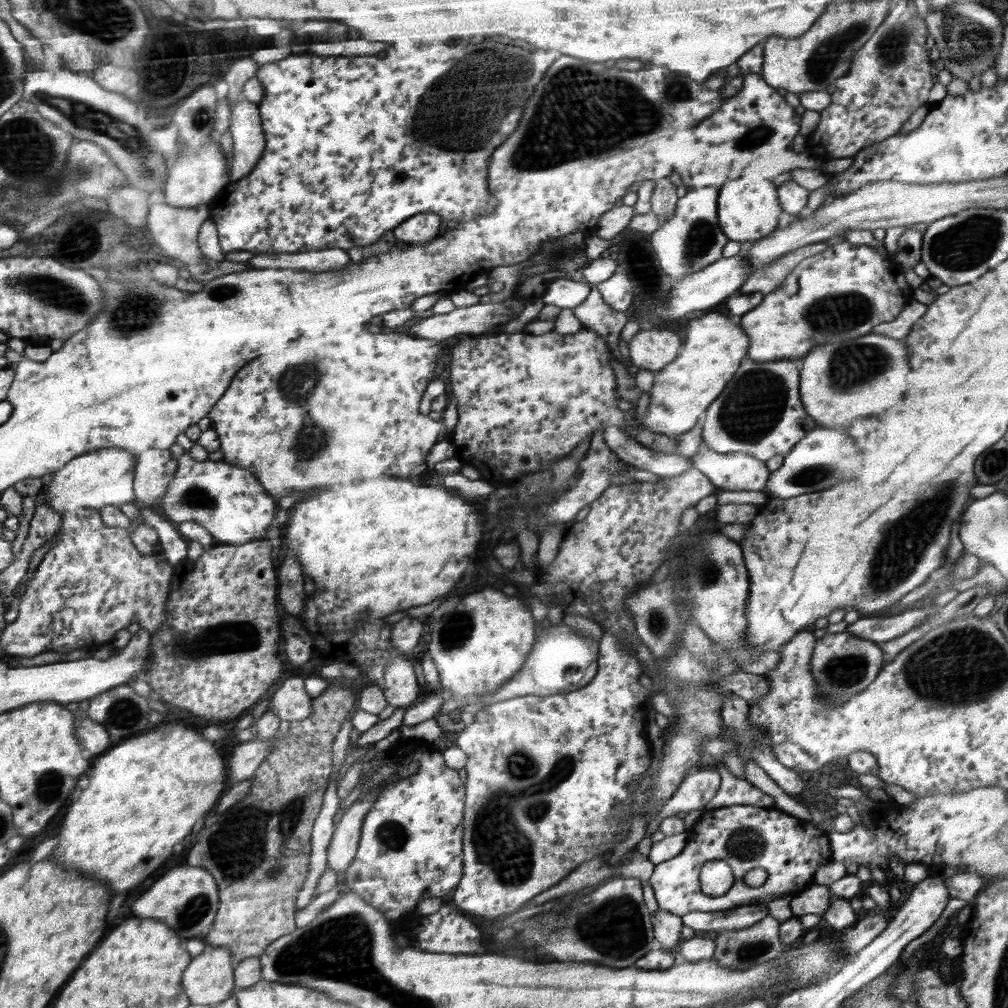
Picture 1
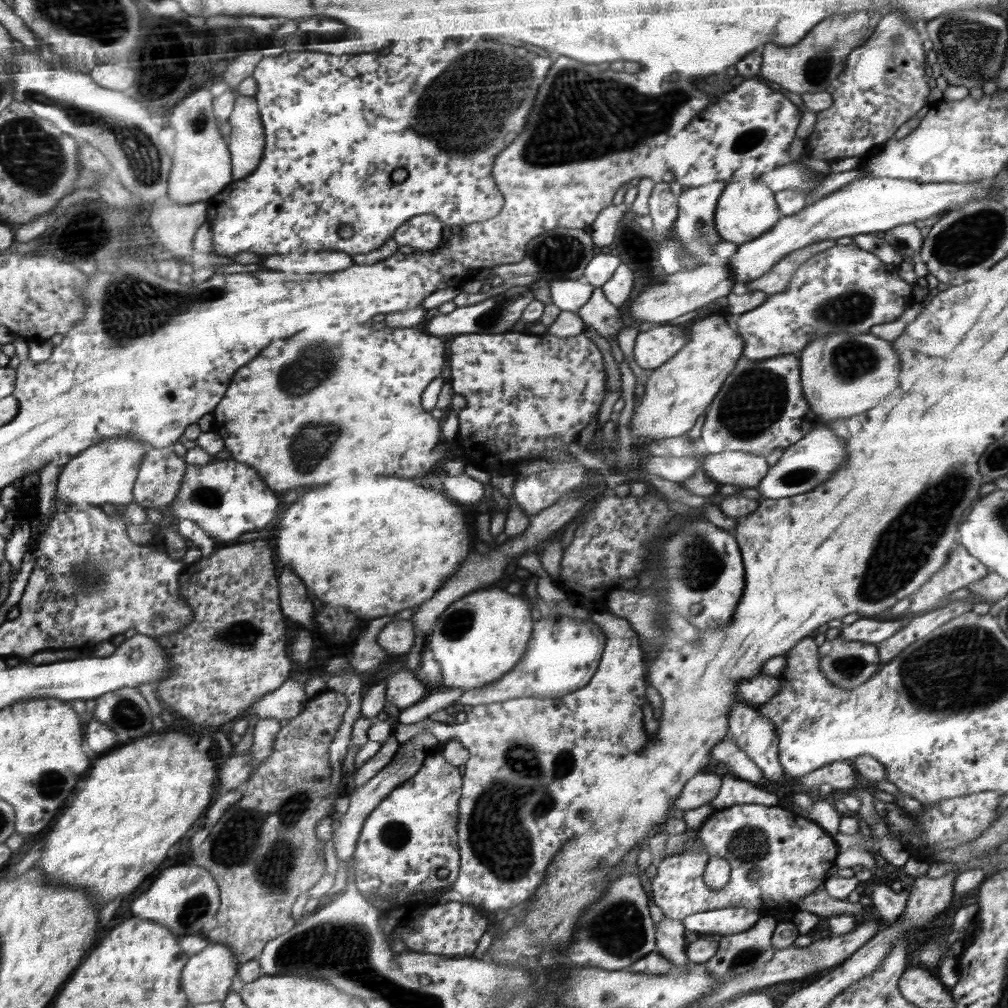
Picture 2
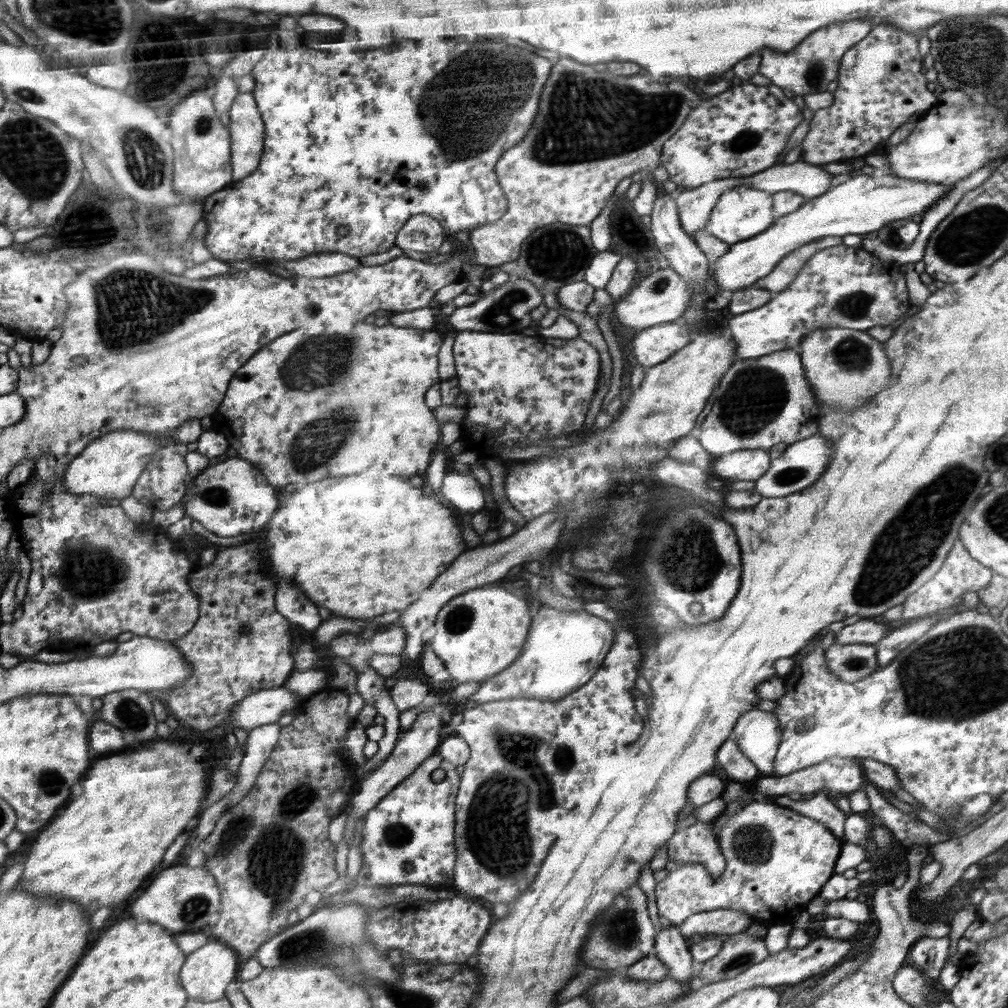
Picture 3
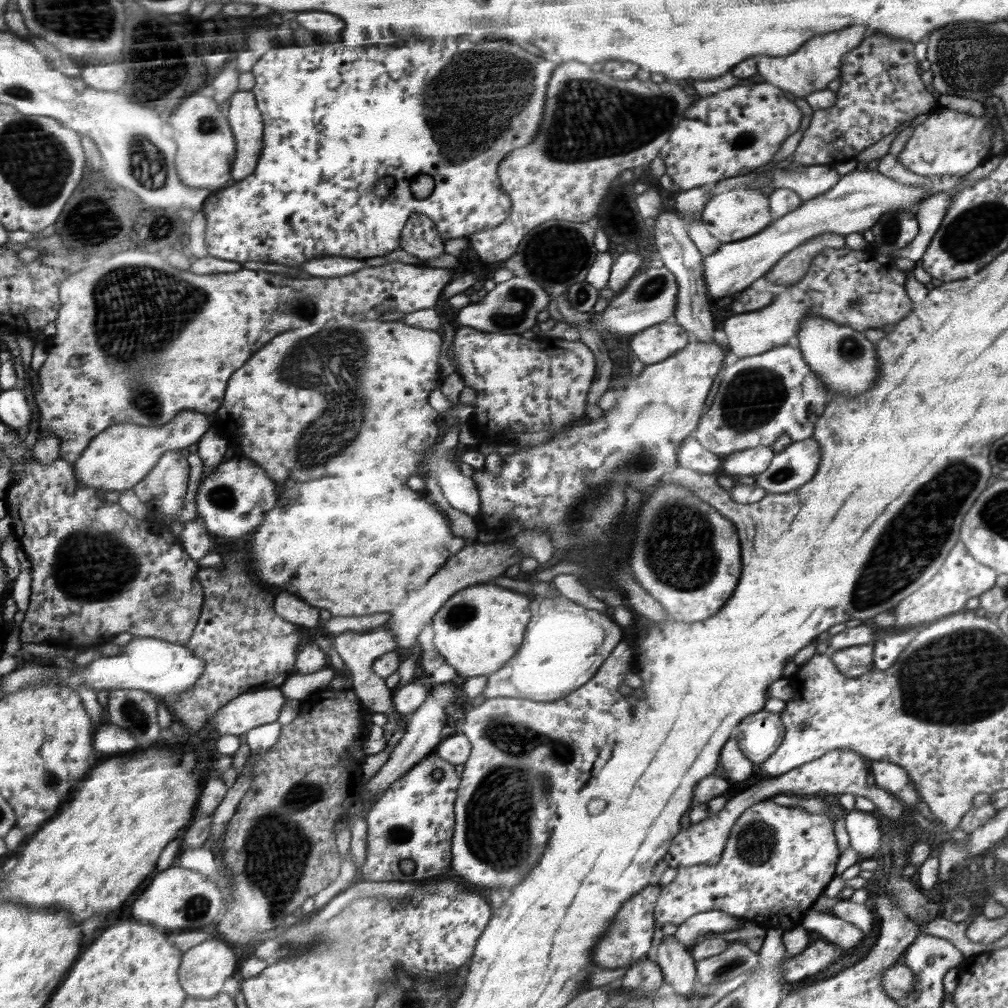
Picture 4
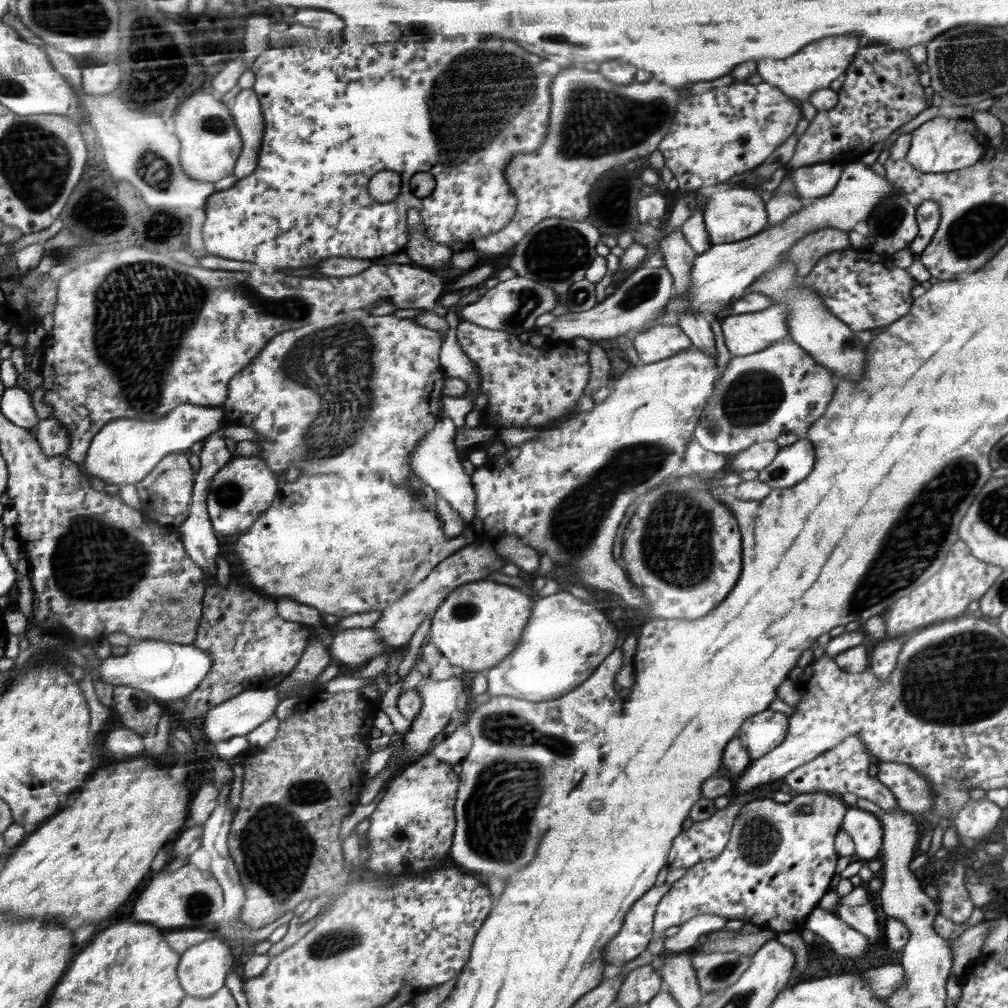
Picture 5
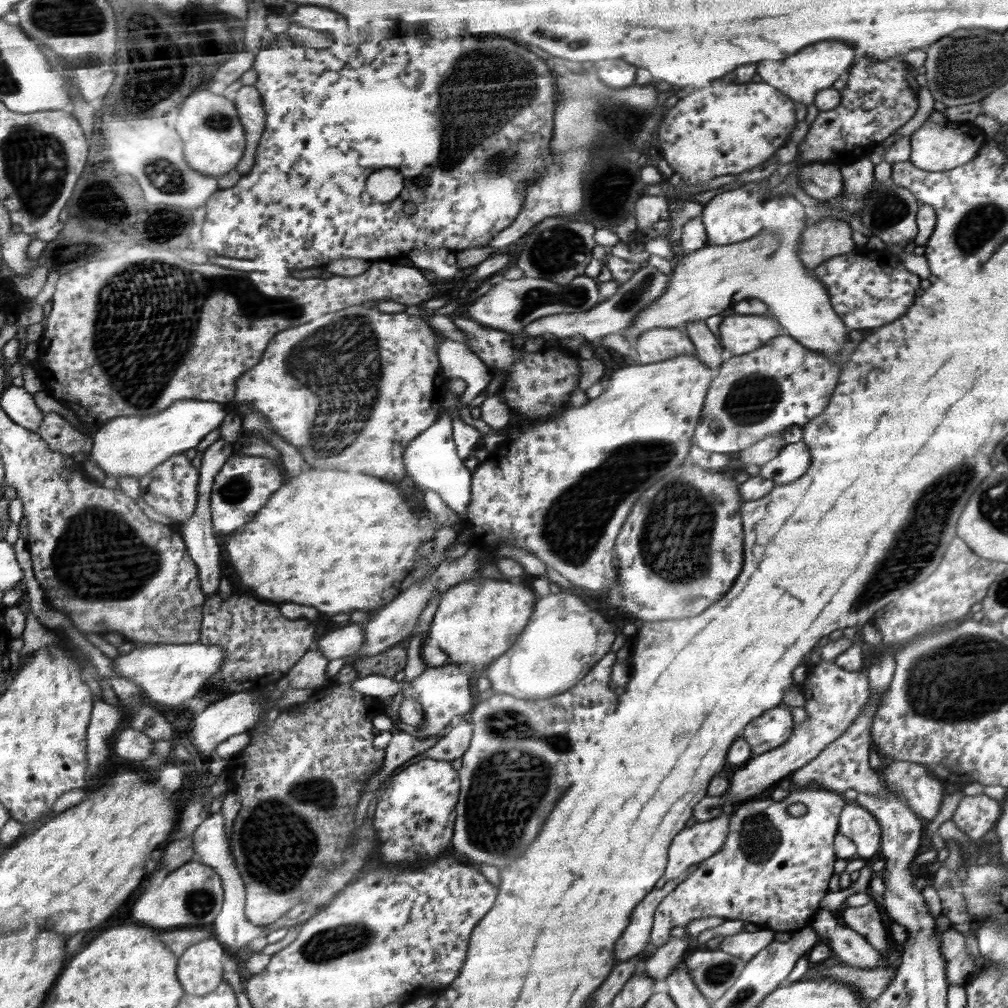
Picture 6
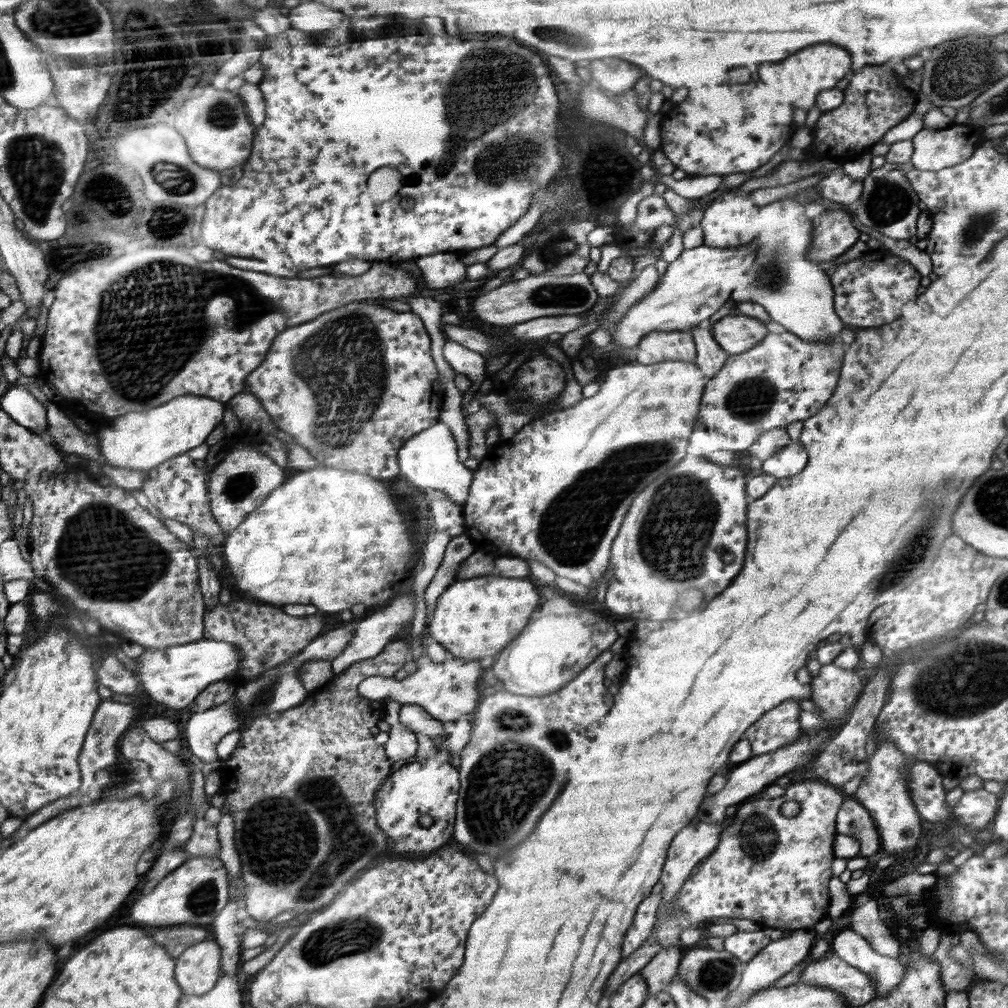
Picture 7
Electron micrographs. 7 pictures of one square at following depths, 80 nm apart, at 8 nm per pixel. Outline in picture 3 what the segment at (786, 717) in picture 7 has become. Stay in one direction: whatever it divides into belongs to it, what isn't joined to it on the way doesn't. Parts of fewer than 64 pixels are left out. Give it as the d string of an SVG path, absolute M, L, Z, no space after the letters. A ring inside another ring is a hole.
M757 709L744 712L729 739L736 742L761 776L774 776L772 765L783 741L783 727L774 713Z

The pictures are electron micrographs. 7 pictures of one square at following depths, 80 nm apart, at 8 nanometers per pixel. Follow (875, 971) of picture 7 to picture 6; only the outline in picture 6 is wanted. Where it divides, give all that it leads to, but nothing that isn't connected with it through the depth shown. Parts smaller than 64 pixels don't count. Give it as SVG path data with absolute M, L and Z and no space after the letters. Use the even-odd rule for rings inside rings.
M819 910L816 913L815 921L812 922L812 929L822 937L832 952L832 955L838 957L840 961L860 969L873 969L878 967L886 967L887 969L896 969L896 967L886 966L886 961L882 959L881 952L873 947L861 934L852 930L846 924L840 924L834 917L831 910Z

